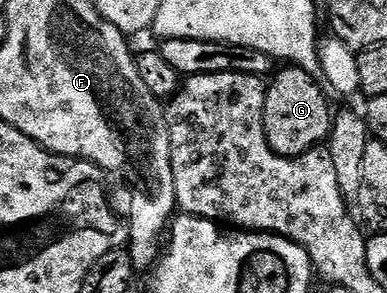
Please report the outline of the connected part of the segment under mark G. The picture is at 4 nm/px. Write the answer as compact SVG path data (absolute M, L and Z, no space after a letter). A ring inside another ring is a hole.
M286 65L269 80L266 88L266 100L264 101L264 133L271 149L285 159L295 159L304 153L321 148L330 138L332 126L332 110L326 100L323 84L314 80L315 76L303 67Z

